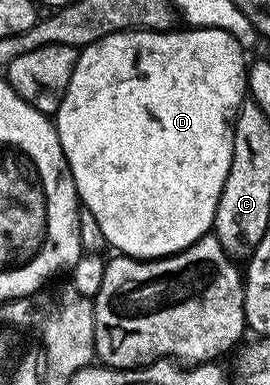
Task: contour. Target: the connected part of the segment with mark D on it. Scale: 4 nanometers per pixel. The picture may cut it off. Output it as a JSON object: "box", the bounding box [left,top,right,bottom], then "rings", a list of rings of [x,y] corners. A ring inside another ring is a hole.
{"box":[53,27,249,259],"rings":[[[191,27],[186,30],[115,31],[82,48],[75,62],[73,77],[69,77],[69,89],[53,116],[55,132],[69,161],[80,204],[97,217],[97,225],[101,225],[101,233],[105,233],[108,248],[116,247],[114,250],[118,254],[129,255],[133,259],[163,259],[167,255],[176,255],[212,230],[221,189],[225,185],[225,177],[229,177],[229,165],[233,161],[235,119],[249,95],[249,59],[245,57],[242,42],[230,35],[225,27]]]}

